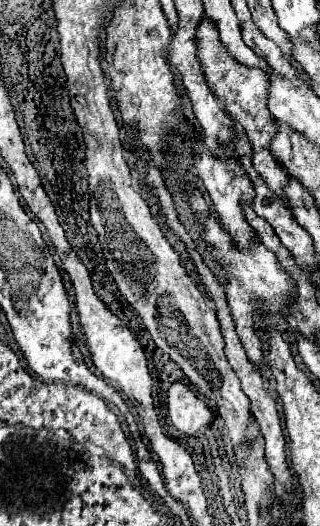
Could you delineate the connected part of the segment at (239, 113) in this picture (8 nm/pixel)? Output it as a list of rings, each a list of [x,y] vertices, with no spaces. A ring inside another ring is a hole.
[[[208,17],[202,19],[198,33],[196,33],[196,39],[198,39],[198,57],[204,67],[208,85],[212,87],[212,91],[216,93],[220,103],[224,103],[226,111],[244,127],[248,139],[252,141],[254,169],[262,175],[262,179],[268,183],[268,187],[284,199],[282,189],[284,189],[284,183],[288,183],[290,175],[284,169],[284,165],[272,155],[272,151],[268,151],[268,143],[270,143],[272,135],[276,135],[276,119],[272,117],[272,113],[268,109],[270,77],[260,69],[248,69],[248,67],[240,65],[236,59],[232,59],[230,53],[226,51],[226,47],[220,43],[216,23],[212,19],[208,19]]]

